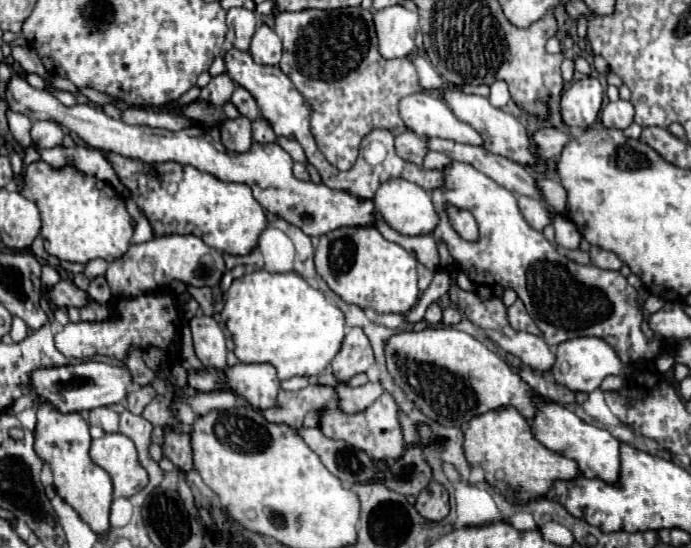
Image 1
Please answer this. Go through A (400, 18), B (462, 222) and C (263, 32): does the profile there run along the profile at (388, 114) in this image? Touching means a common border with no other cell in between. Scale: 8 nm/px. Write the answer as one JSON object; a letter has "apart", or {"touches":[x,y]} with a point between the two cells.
{"A":{"touches":[377,42]},"B":"apart","C":{"touches":[281,42]}}

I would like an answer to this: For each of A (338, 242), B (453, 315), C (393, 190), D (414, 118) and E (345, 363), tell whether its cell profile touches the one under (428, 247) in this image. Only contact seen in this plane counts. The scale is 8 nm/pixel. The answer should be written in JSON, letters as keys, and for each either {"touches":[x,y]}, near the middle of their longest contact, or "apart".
{"A":{"touches":[395,242]},"B":"apart","C":{"touches":[398,231]},"D":"apart","E":"apart"}

